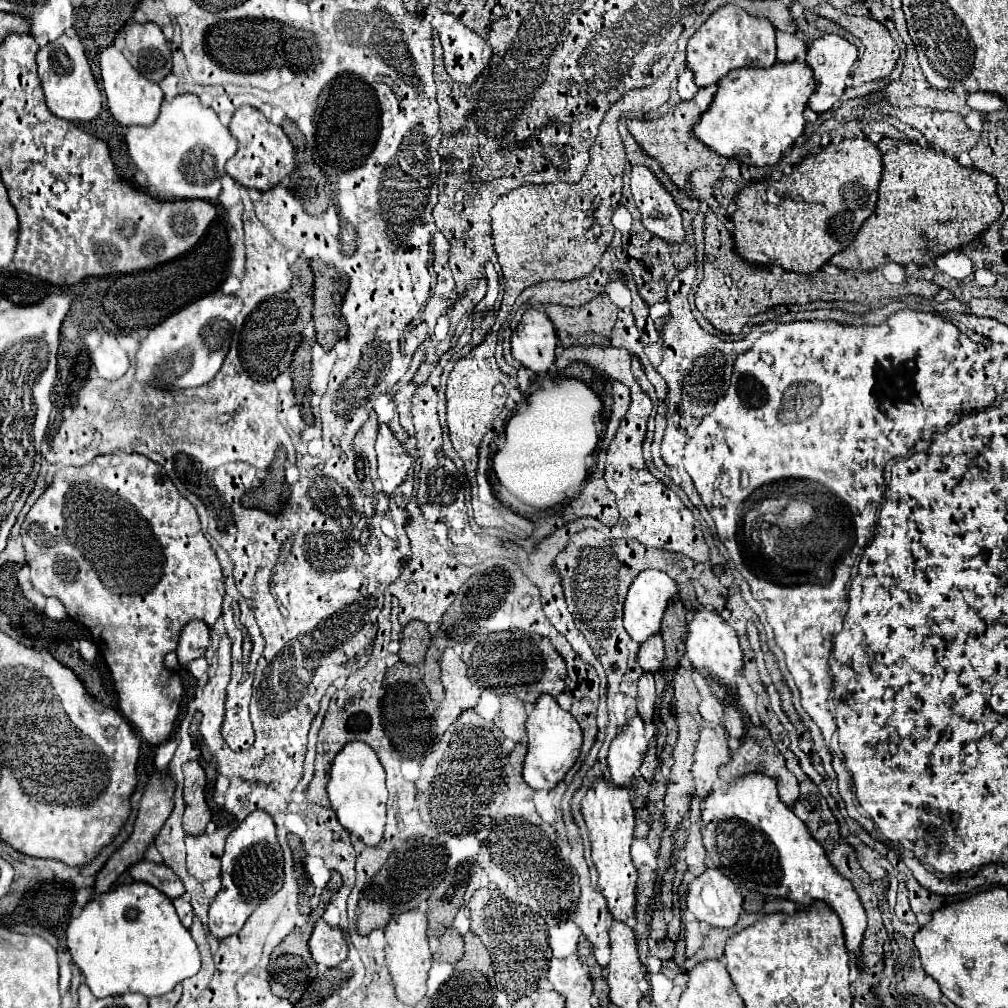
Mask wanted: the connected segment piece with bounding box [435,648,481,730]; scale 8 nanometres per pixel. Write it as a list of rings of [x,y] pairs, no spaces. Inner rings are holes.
[[[447,648],[441,654],[439,664],[441,664],[441,682],[445,688],[445,700],[441,702],[435,714],[435,722],[441,730],[445,730],[461,714],[461,708],[475,706],[481,688],[467,678],[467,668],[461,656],[453,648]]]

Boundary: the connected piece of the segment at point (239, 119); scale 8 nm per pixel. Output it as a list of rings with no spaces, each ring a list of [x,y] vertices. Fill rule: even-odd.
[[[241,106],[229,122],[229,132],[237,140],[239,148],[237,148],[237,154],[233,158],[229,158],[229,162],[225,164],[225,170],[233,180],[243,184],[245,188],[269,190],[275,184],[279,184],[279,180],[283,176],[289,176],[295,170],[295,166],[297,166],[295,158],[293,158],[295,150],[293,150],[289,138],[281,130],[281,126],[271,124],[257,108]]]

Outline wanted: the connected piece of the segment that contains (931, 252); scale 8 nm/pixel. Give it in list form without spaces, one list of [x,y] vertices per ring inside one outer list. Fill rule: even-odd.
[[[883,138],[877,148],[883,154],[883,178],[879,186],[879,198],[877,198],[877,208],[871,218],[859,228],[859,234],[855,236],[853,244],[835,254],[831,262],[837,268],[845,270],[873,270],[877,266],[883,266],[887,262],[897,262],[897,264],[915,264],[915,266],[927,266],[931,264],[937,256],[967,246],[975,236],[985,232],[1001,214],[1003,204],[997,196],[997,180],[991,174],[985,174],[977,168],[965,168],[961,166],[955,158],[935,152],[929,146],[919,146],[917,142],[899,142],[897,138]],[[891,146],[901,146],[901,156],[897,158],[897,148],[895,156],[891,158]]]

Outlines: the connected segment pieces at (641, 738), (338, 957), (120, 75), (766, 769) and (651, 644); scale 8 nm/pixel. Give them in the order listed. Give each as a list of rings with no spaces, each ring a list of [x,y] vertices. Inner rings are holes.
[[[633,716],[625,726],[619,728],[617,736],[609,746],[607,764],[615,784],[627,784],[637,774],[645,750],[647,750],[647,738],[643,720],[641,716]]]
[[[321,924],[321,936],[309,938],[309,950],[319,968],[333,968],[345,960],[347,944],[339,928]]]
[[[109,46],[101,52],[101,80],[109,110],[117,122],[121,122],[123,126],[151,126],[151,122],[155,122],[155,118],[159,116],[159,106],[163,102],[159,84],[143,78],[115,46]]]
[[[745,718],[745,736],[743,736],[739,748],[737,748],[737,750],[731,750],[729,762],[719,768],[719,780],[729,782],[731,778],[743,776],[743,774],[747,774],[747,772],[763,772],[763,774],[775,778],[781,800],[783,800],[787,806],[791,806],[791,804],[797,802],[797,798],[799,798],[799,784],[797,784],[795,776],[785,768],[785,758],[783,758],[781,752],[775,748],[775,744],[773,744],[773,740],[771,740],[771,736],[769,736],[769,730],[767,730],[765,726],[755,726],[755,724],[751,724],[751,722]]]
[[[653,634],[651,638],[647,638],[641,646],[639,646],[639,652],[637,652],[637,662],[643,670],[647,672],[655,672],[661,668],[661,662],[663,662],[663,640],[659,634]]]

